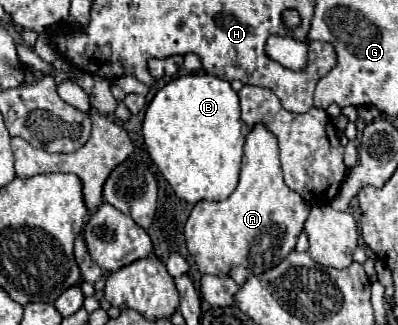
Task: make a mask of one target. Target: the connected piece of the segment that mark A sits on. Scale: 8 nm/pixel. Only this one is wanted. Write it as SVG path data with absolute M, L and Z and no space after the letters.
M258 125L246 137L240 183L234 193L224 201L200 201L194 205L184 227L186 247L202 275L228 277L240 265L260 275L274 269L294 251L308 211L306 201L282 181L278 141Z

